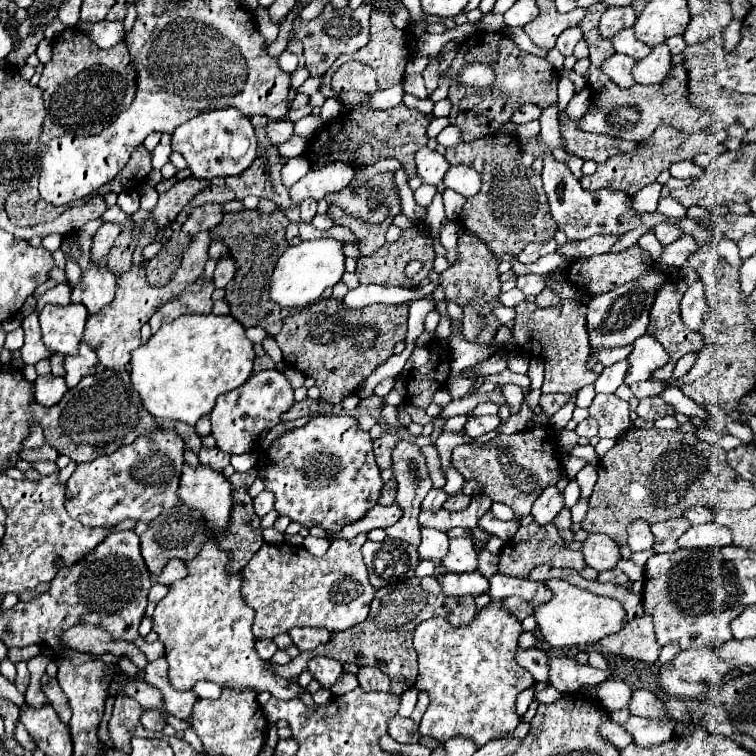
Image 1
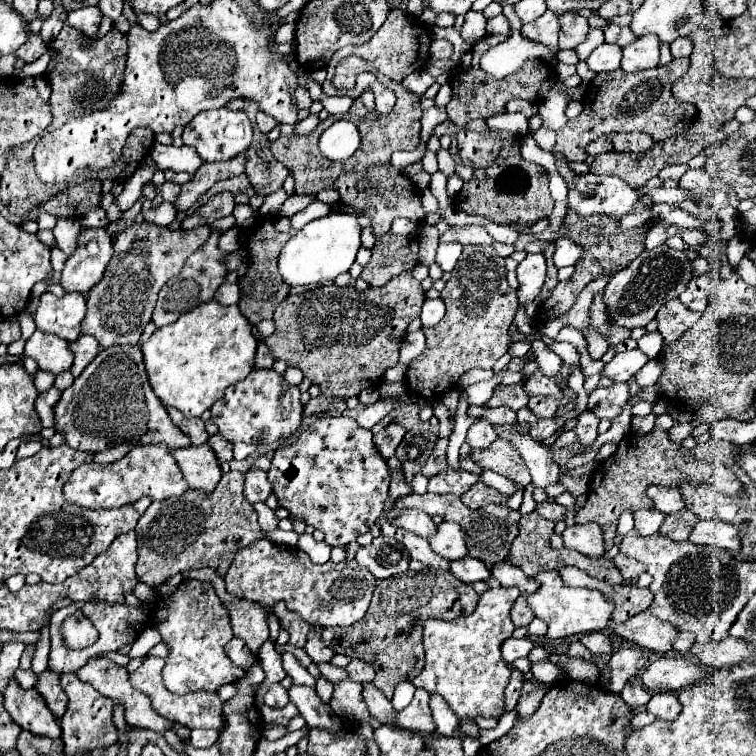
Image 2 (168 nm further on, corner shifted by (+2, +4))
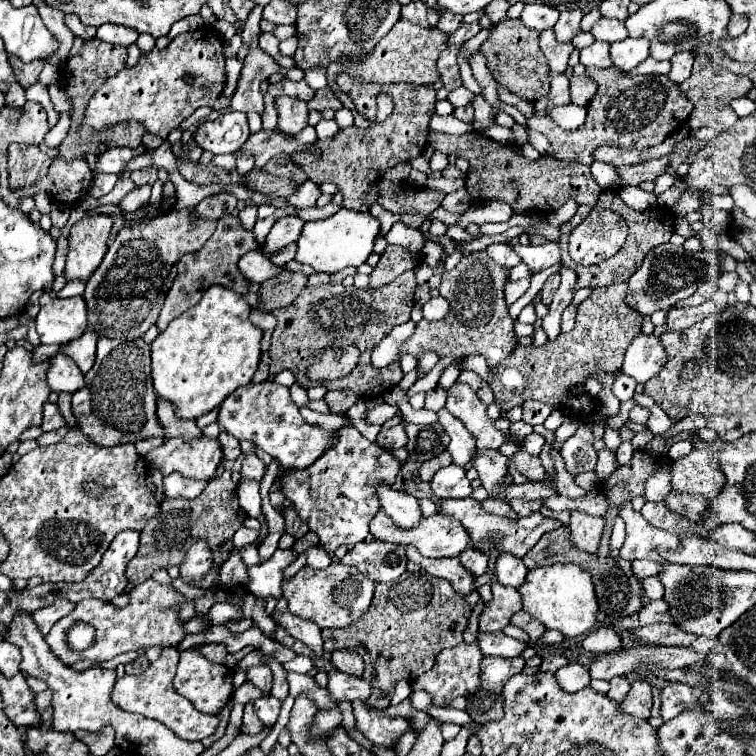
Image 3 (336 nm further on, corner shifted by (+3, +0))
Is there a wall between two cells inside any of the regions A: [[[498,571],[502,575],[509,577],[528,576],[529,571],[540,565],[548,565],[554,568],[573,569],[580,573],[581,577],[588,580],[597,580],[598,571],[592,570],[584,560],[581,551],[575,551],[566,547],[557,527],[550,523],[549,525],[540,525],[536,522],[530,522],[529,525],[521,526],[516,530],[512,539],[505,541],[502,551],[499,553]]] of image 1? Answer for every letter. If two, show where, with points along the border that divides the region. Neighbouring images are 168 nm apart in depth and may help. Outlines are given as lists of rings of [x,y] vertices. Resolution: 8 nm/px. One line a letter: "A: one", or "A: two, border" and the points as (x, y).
A: one

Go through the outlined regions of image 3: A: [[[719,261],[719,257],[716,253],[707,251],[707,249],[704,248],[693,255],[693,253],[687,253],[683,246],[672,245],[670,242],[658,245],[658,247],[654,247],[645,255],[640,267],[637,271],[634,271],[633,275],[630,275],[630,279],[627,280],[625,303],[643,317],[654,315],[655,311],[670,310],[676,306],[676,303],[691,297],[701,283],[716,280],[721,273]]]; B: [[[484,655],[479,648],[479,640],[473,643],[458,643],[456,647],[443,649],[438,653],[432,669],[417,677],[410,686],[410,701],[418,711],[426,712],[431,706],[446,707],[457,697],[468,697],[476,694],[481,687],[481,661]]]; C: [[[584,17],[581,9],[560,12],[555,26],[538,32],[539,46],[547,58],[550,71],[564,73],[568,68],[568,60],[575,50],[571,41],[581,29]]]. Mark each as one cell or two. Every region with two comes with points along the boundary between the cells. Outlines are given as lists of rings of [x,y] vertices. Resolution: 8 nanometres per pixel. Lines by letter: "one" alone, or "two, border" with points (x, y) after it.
A: one
B: two, border (412, 691), (424, 690), (431, 696), (434, 705)
C: two, border (552, 28), (554, 37), (559, 42), (570, 43)

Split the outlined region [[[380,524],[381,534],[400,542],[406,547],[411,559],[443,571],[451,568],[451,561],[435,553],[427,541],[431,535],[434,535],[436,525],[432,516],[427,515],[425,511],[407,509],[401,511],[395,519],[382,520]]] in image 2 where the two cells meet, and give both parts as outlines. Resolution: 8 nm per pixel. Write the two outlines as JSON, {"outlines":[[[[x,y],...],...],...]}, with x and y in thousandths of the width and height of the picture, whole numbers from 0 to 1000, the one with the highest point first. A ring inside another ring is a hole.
{"outlines":[[[[538,673],[530,676],[530,680],[522,687],[513,689],[517,694],[542,702],[560,713],[567,713],[577,702],[577,694],[571,683],[565,681],[562,676]]],[[[511,688],[503,689],[504,706],[507,709],[522,713],[530,721],[537,724],[544,739],[557,742],[560,747],[569,751],[585,753],[593,755],[597,751],[597,742],[586,739],[583,734],[570,726],[569,720],[560,710],[554,710],[542,702],[522,697]]]]}

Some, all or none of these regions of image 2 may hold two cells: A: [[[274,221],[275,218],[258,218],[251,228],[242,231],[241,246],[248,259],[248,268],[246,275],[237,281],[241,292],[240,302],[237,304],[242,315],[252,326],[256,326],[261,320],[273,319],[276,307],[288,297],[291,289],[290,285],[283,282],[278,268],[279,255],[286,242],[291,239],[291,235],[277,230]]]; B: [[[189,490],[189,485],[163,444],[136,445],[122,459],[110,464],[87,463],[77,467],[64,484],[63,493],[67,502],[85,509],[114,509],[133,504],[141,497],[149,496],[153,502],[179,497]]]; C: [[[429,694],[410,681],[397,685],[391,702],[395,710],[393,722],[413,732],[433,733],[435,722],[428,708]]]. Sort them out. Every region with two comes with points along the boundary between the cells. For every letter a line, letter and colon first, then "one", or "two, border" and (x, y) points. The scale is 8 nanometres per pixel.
A: one
B: one
C: two, border (416, 688), (409, 702), (400, 710), (395, 711)

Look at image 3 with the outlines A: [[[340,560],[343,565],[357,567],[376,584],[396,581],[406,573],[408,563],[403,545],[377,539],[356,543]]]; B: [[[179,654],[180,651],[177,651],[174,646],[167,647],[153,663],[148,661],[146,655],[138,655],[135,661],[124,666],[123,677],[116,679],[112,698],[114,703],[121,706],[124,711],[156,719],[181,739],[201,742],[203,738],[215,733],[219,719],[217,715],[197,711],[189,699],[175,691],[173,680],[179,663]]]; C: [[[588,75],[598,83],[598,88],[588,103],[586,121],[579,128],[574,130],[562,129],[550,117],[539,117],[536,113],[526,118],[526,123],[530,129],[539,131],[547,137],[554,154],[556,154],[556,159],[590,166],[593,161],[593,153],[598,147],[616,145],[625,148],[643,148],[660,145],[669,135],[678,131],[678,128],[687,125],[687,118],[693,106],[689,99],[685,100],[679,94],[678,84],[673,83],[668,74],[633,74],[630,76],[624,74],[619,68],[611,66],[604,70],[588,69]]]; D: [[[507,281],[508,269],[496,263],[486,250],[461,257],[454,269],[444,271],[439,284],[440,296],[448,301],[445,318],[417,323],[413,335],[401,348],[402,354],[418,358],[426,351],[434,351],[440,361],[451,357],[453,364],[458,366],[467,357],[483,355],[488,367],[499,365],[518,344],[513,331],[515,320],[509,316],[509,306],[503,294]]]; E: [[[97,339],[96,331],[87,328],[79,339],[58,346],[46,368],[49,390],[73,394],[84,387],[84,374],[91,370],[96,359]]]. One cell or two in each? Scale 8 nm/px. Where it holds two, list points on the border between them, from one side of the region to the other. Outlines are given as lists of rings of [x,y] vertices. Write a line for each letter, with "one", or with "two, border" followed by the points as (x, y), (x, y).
A: one
B: two, border (150, 662), (147, 668), (138, 674), (125, 674)
C: one
D: one
E: two, border (66, 344), (65, 352), (83, 374)

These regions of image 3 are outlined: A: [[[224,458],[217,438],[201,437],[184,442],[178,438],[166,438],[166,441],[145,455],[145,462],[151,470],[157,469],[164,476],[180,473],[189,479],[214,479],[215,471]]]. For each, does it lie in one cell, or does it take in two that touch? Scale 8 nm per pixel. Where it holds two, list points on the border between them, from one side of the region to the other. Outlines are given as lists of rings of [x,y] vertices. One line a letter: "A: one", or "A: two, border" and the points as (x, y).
A: one

